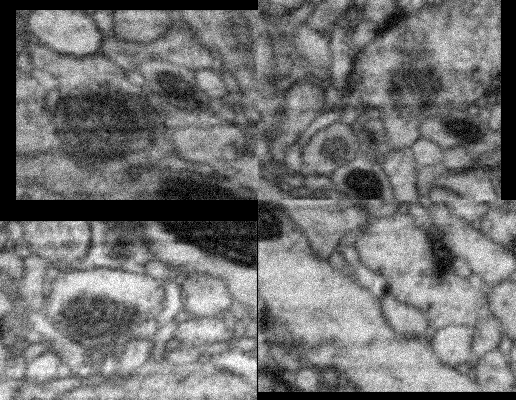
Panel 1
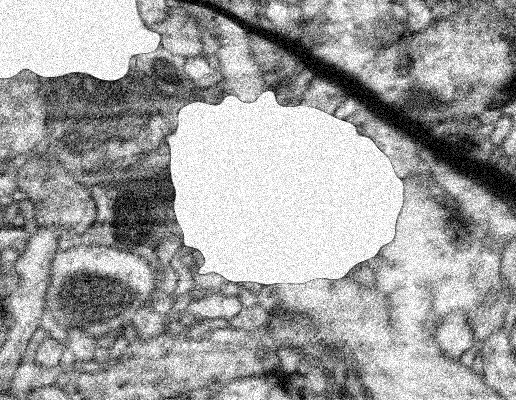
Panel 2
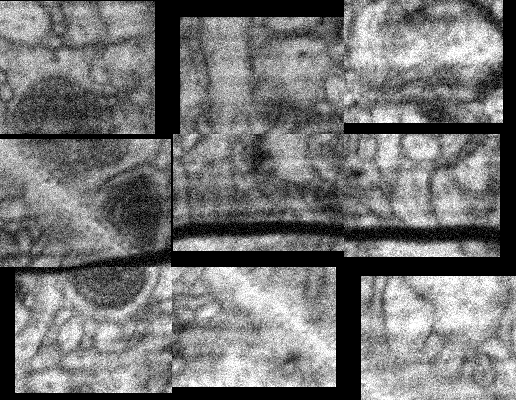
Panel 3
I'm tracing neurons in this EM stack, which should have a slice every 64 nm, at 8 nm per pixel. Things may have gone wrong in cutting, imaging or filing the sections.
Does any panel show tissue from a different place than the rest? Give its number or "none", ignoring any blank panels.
none

